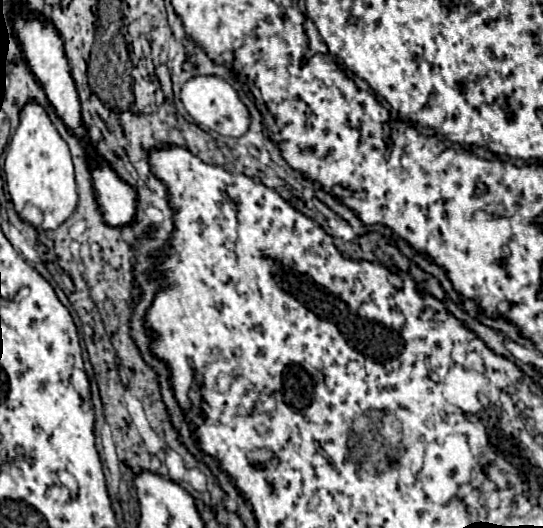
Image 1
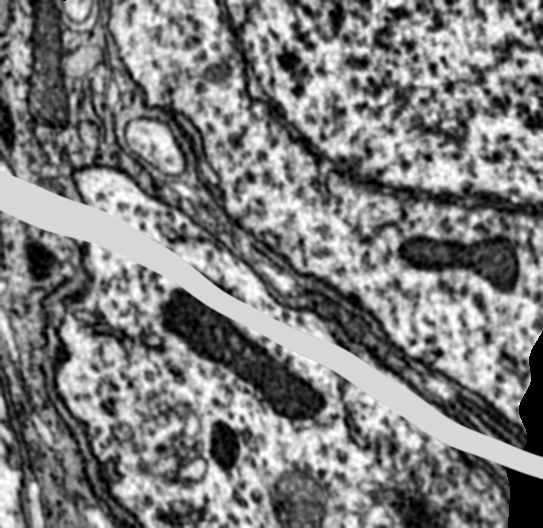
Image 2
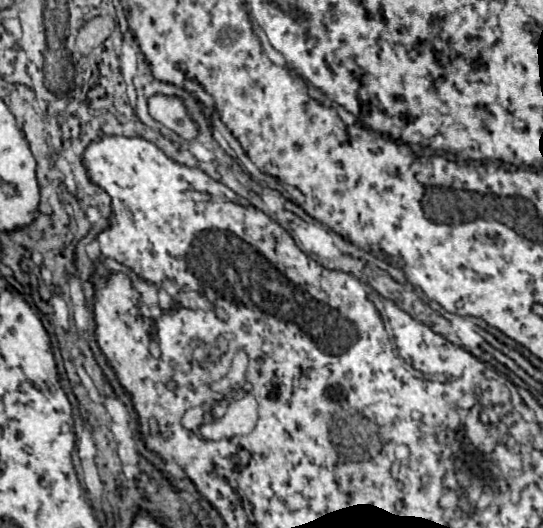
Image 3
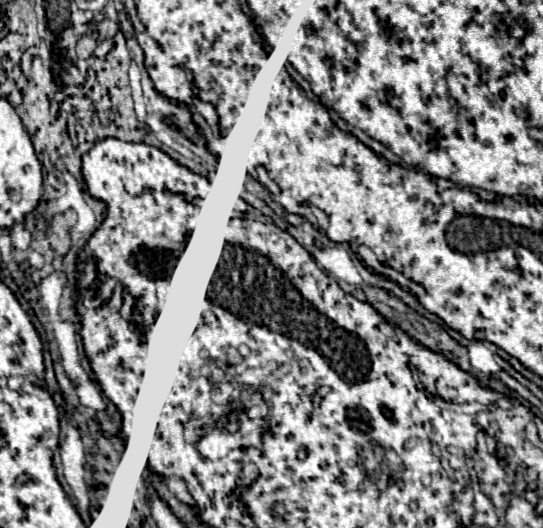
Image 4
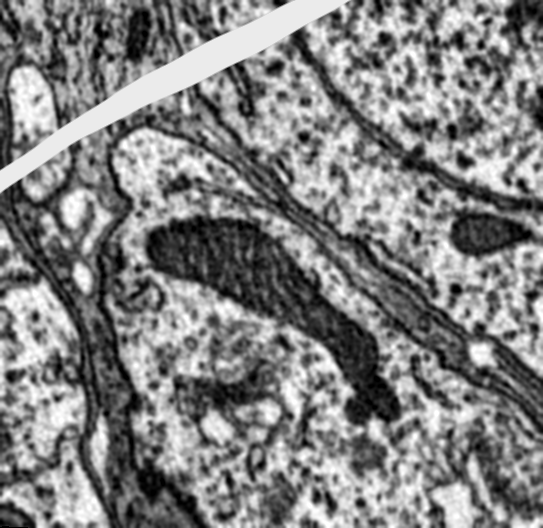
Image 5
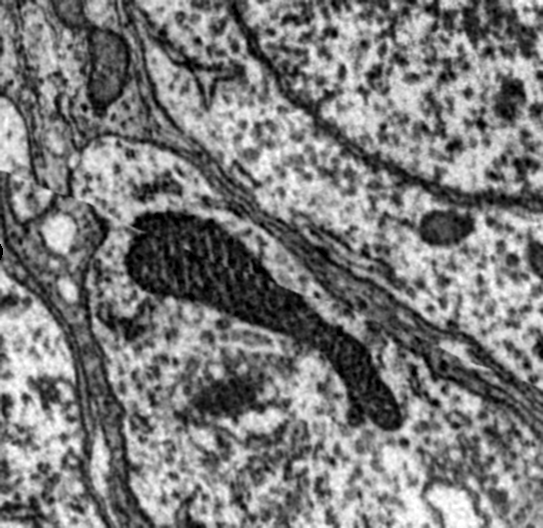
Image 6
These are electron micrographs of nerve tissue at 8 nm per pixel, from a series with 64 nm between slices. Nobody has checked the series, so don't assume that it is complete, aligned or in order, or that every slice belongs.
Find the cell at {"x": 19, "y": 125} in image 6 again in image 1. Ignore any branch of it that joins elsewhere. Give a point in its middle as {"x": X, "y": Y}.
{"x": 40, "y": 170}

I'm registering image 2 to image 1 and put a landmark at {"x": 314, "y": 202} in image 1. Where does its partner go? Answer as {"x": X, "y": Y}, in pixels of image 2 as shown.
{"x": 250, "y": 245}

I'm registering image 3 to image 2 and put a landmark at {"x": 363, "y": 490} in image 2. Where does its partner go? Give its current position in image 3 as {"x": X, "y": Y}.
{"x": 417, "y": 417}

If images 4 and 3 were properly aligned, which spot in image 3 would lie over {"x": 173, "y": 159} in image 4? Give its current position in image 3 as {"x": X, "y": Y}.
{"x": 170, "y": 150}

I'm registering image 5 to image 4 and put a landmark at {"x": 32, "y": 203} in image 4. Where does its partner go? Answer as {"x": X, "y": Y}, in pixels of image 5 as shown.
{"x": 62, "y": 186}

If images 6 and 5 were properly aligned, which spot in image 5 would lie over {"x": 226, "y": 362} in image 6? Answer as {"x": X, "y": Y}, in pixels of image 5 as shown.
{"x": 230, "y": 346}

